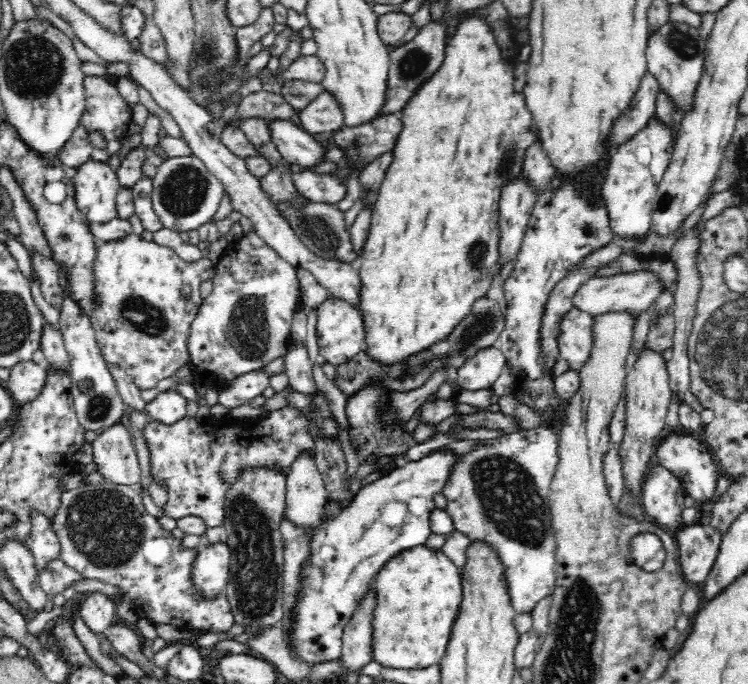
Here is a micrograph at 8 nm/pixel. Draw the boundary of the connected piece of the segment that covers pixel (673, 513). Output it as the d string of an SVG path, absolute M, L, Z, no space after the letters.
M654 458L640 484L640 504L649 517L662 525L675 529L684 526L682 510L688 496L686 488L671 469Z

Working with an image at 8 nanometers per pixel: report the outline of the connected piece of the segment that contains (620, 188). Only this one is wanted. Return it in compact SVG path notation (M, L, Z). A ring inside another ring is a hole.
M654 118L632 140L626 141L608 156L610 166L607 167L602 189L610 212L612 236L630 242L642 241L650 234L654 196L672 150L670 131Z

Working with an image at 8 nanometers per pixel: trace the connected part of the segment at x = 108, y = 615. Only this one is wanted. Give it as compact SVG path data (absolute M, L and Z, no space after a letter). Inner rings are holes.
M91 592L81 604L80 613L94 633L100 633L117 620L114 599L102 592Z

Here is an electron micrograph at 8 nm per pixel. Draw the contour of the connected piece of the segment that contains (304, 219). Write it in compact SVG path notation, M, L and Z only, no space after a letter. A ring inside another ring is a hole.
M311 202L301 211L296 211L281 205L278 205L278 207L288 217L295 233L314 256L324 261L336 260L348 265L352 264L360 256L360 250L355 249L351 239L350 229L346 226L344 212L337 209L335 205Z

